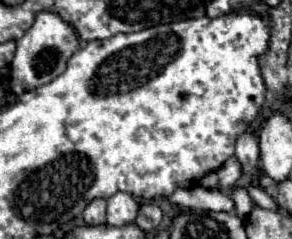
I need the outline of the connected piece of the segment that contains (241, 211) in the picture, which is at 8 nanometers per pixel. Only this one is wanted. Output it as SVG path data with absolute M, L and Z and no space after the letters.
M238 187L238 189L234 191L234 195L232 195L232 201L234 201L234 205L236 205L238 217L248 217L248 215L250 215L252 199L250 199L250 195L248 195L246 189L240 189L240 187Z

